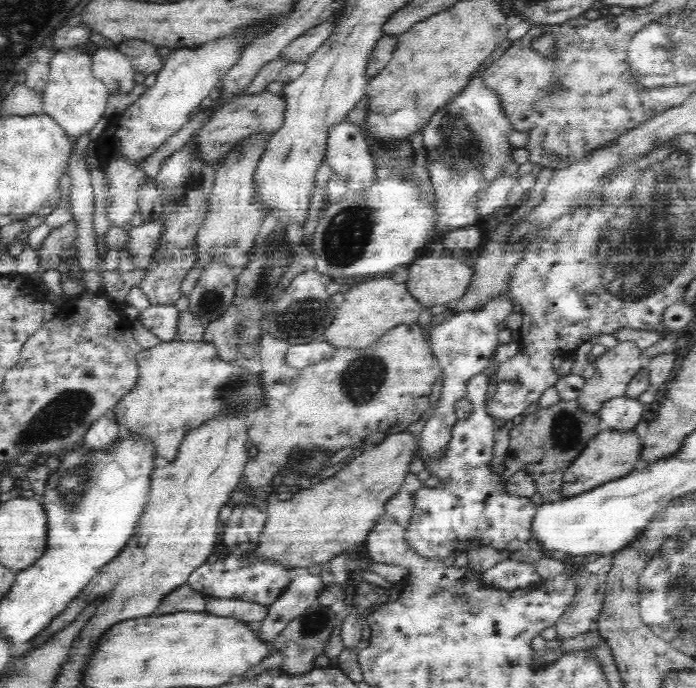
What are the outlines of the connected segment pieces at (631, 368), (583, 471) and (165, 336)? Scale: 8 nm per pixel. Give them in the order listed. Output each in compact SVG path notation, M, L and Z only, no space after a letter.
M620 341L617 347L608 349L595 359L595 373L586 380L578 404L588 412L599 414L600 407L612 397L624 397L630 379L645 366L641 349L634 341Z
M610 428L598 433L586 445L580 455L565 471L563 476L565 484L561 487L561 498L586 492L588 489L610 482L634 471L637 467L638 456L642 452L642 430L618 431Z
M150 305L140 312L142 325L162 341L174 341L178 332L181 313L176 305Z

